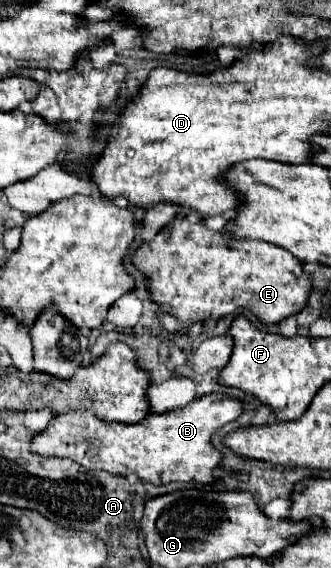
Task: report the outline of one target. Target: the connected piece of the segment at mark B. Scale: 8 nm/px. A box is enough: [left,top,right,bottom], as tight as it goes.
[31,394,243,486]

